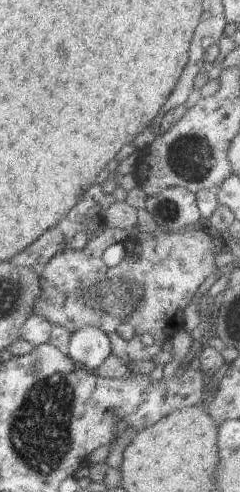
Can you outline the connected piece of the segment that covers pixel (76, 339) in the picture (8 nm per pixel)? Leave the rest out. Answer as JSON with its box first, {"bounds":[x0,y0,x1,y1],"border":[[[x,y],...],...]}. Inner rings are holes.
{"bounds":[67,325,112,372],"border":[[[86,325],[70,336],[67,354],[89,371],[95,372],[112,353],[110,338],[99,327]]]}

